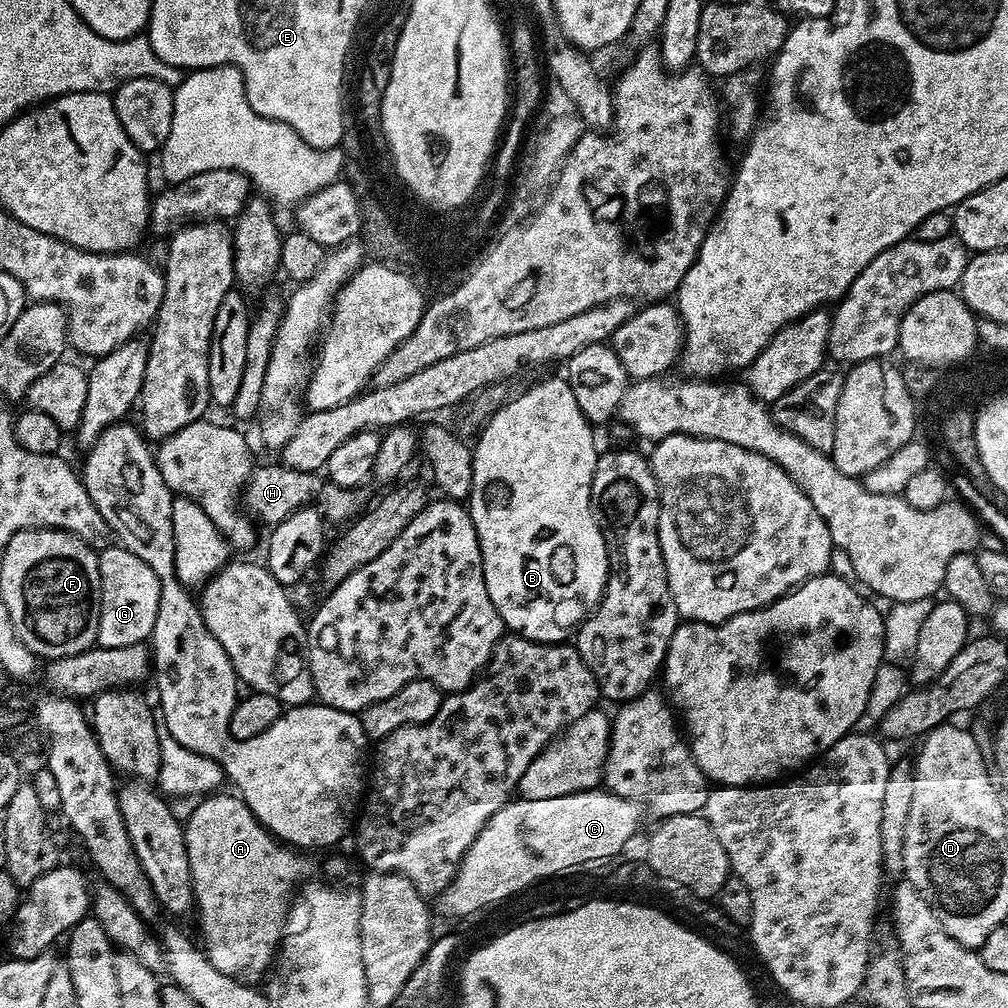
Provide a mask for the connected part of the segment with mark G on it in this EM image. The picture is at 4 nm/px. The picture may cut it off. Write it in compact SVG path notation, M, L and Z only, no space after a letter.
M123 546L99 549L100 613L96 644L102 648L144 644L158 627L158 598L160 579L138 554Z

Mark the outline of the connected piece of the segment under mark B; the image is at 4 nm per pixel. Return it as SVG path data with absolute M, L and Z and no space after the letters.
M567 379L540 380L532 384L521 396L513 400L505 399L500 407L488 417L484 428L472 448L472 465L474 478L472 479L472 492L468 495L466 507L470 518L474 522L474 530L478 534L478 546L482 554L482 570L486 582L486 594L490 594L490 602L494 602L494 610L502 618L505 629L509 633L525 636L539 644L559 644L567 641L579 629L580 625L588 619L590 613L604 597L604 587L608 581L608 551L606 542L600 533L598 522L592 517L592 479L596 469L596 436L593 425L578 410L578 402L574 399L574 390L570 390Z

